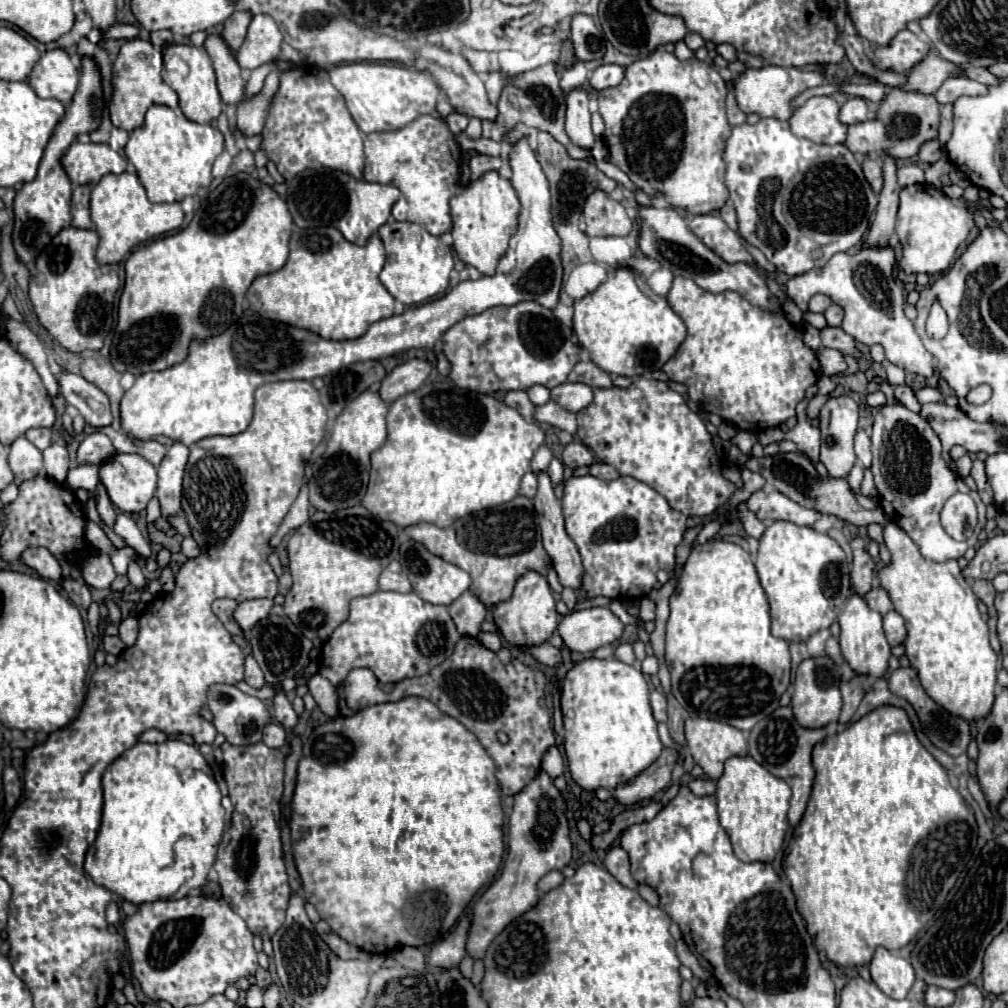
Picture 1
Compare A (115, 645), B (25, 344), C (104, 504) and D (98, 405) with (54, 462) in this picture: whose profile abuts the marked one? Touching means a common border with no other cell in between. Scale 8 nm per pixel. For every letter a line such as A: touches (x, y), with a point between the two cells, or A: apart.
A: apart
B: apart
C: apart
D: apart

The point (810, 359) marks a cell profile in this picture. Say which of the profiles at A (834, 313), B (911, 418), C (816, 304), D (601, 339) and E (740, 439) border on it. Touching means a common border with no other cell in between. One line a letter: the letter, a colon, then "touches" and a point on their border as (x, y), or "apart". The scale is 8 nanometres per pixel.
A: apart
B: apart
C: apart
D: touches (679, 317)
E: touches (747, 430)

